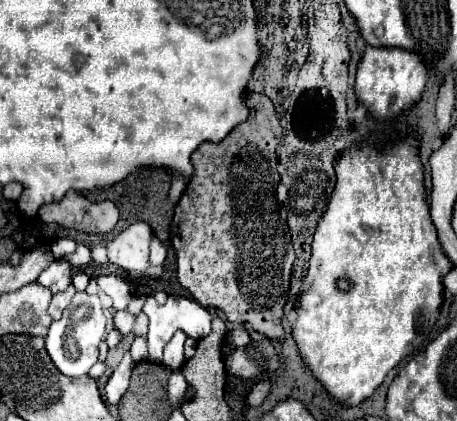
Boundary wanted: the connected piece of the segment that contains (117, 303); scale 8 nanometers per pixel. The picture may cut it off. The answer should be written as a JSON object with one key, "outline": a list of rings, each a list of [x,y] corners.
{"outline":[[[103,275],[96,278],[96,281],[106,294],[110,294],[113,300],[113,307],[117,311],[125,310],[130,302],[131,293],[128,282],[115,275]]]}

